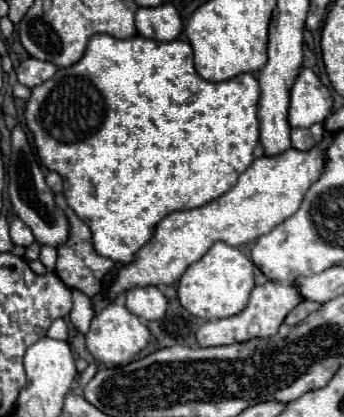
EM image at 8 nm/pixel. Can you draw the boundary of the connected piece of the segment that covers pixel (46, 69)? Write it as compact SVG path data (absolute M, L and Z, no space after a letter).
M28 57L24 59L18 69L16 69L16 75L18 75L18 81L26 87L36 87L44 81L48 81L52 75L56 73L56 65L52 65L50 61L40 61L40 59L34 59L34 57Z

